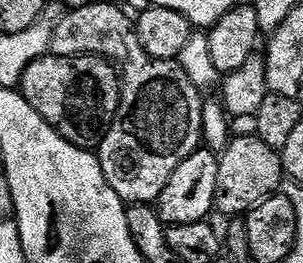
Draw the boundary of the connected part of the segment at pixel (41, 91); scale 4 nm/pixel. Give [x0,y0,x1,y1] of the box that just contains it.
[20,52,122,151]

